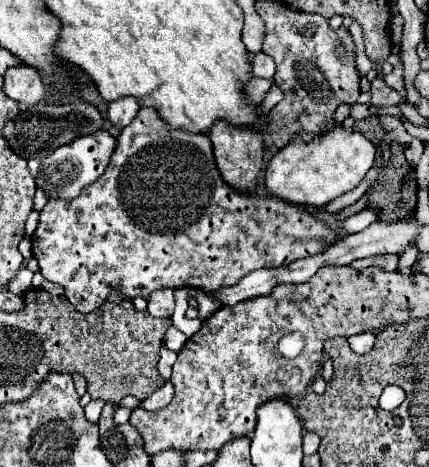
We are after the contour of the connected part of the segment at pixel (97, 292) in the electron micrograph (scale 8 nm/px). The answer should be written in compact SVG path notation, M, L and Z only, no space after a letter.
M141 108L139 114L135 116L135 120L127 128L121 130L121 134L117 138L117 148L113 152L113 158L111 158L105 174L97 182L93 182L85 190L81 190L81 194L77 198L73 198L73 200L51 198L45 204L45 208L41 210L39 226L37 226L35 234L31 236L31 242L33 242L33 256L39 262L41 274L49 282L61 284L65 288L65 298L77 310L93 312L103 302L107 302L111 292L117 292L117 294L121 294L123 298L129 298L129 300L133 300L135 296L141 296L141 298L147 300L153 292L165 290L165 288L177 290L177 288L191 286L191 288L199 288L199 290L205 290L205 292L221 290L221 288L233 286L235 282L239 282L243 276L247 276L253 270L289 266L291 262L295 262L299 258L307 258L307 256L323 252L329 244L335 242L335 232L327 224L323 224L323 222L315 220L311 214L307 214L301 206L289 204L289 202L279 200L279 198L261 198L261 196L245 194L245 192L239 194L235 188L231 188L221 178L221 172L219 172L219 168L215 164L215 158L213 158L213 146L211 146L211 140L207 138L207 134L189 132L189 130L171 130L171 128L165 126L163 118L159 116L159 112L155 108Z

